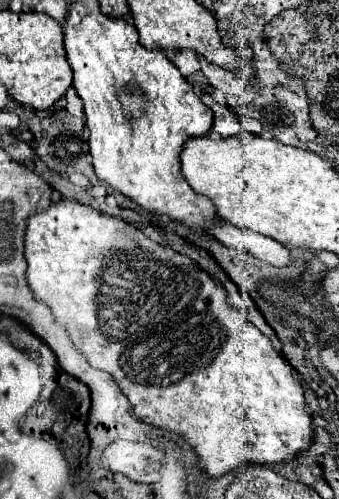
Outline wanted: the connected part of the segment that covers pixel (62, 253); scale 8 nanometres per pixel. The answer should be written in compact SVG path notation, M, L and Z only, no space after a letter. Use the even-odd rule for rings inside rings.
M60 200L52 204L48 210L30 216L24 238L26 238L24 254L28 262L26 280L34 292L34 298L40 302L46 302L52 308L56 322L66 326L68 334L72 336L72 342L88 358L88 362L94 368L104 370L114 378L120 390L128 396L132 414L146 424L180 434L194 448L202 472L206 472L210 478L220 478L246 462L250 464L292 462L298 458L298 454L310 450L314 442L314 424L312 424L312 418L304 410L302 386L292 378L288 364L284 364L284 360L274 352L270 340L240 310L236 310L234 306L226 302L226 290L222 288L222 284L216 278L212 278L208 272L204 272L196 262L192 262L190 258L170 248L164 248L152 242L142 230L126 224L124 220L104 216L96 212L94 208L72 202L72 200Z

